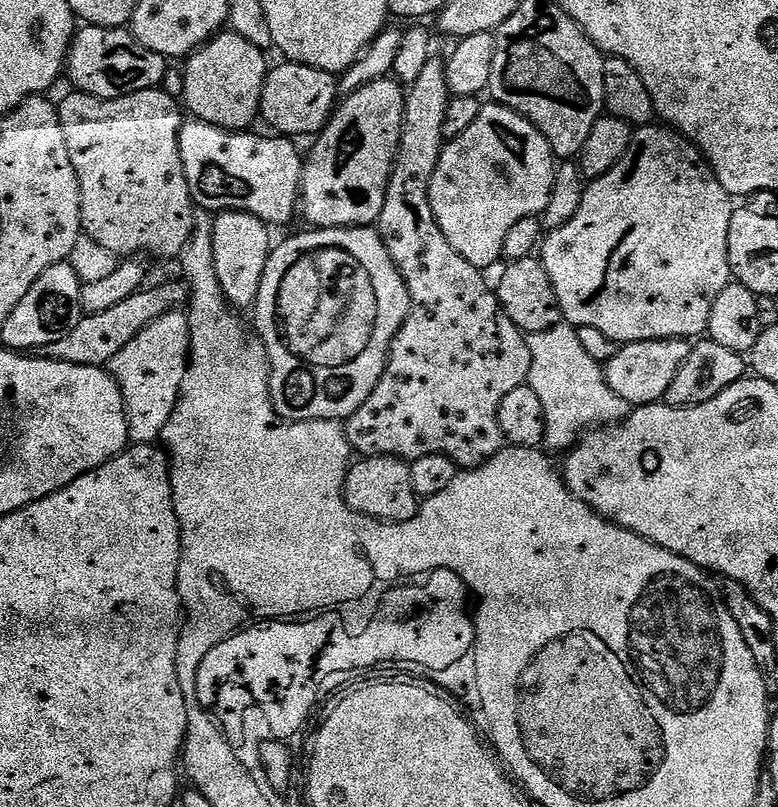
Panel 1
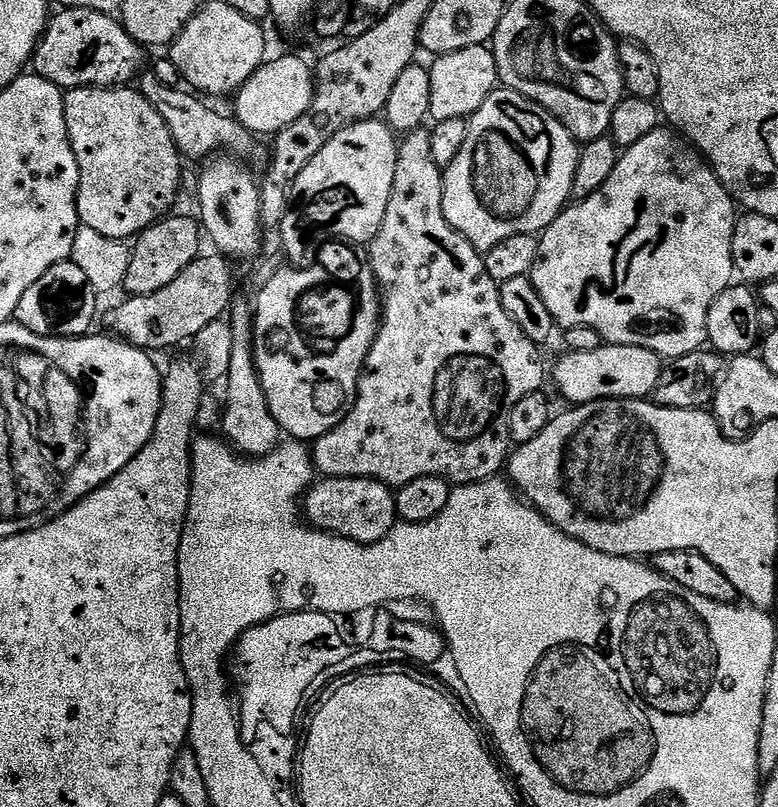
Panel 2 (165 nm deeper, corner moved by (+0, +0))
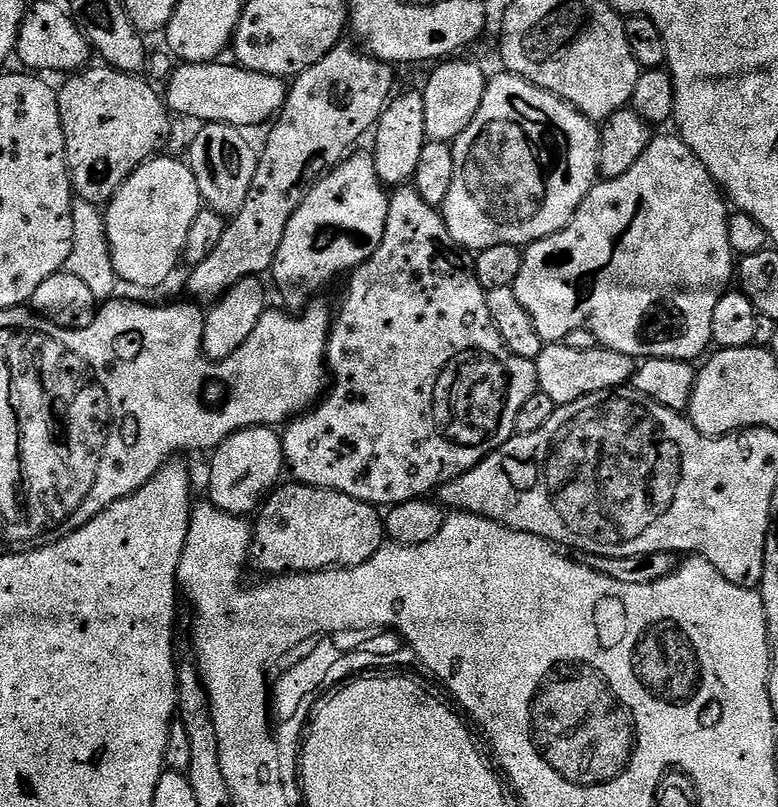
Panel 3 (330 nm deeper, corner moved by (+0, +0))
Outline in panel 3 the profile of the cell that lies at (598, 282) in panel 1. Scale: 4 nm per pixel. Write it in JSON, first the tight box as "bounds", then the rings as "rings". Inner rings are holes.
{"bounds":[514,135,734,362],"rings":[[[653,135],[650,146],[646,146],[642,158],[638,158],[638,162],[634,162],[634,166],[630,166],[626,174],[613,180],[601,179],[592,185],[586,198],[578,206],[574,218],[570,218],[566,227],[558,230],[558,234],[550,234],[546,238],[536,240],[523,249],[522,270],[518,270],[514,287],[518,294],[518,302],[526,306],[526,314],[534,318],[534,326],[538,326],[538,334],[545,342],[563,342],[570,330],[585,328],[594,334],[597,345],[633,358],[670,358],[692,362],[695,361],[695,356],[703,357],[709,351],[707,348],[712,344],[714,306],[718,306],[729,287],[728,279],[731,276],[733,279],[734,276],[734,253],[728,233],[730,208],[716,179],[708,173],[706,166],[702,166],[694,150],[690,150],[690,146],[686,146],[686,142],[680,139],[679,135],[671,135]]]}

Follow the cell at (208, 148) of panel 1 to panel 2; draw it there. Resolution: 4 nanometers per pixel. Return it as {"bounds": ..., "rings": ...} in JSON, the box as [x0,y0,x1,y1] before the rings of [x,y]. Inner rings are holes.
{"bounds":[138,71,254,161],"rings":[[[145,71],[139,77],[138,90],[144,95],[146,102],[150,102],[150,106],[154,106],[154,110],[158,110],[158,114],[162,114],[181,157],[188,159],[189,156],[192,160],[201,159],[200,161],[203,161],[205,158],[211,157],[217,150],[241,154],[240,152],[246,151],[251,146],[252,140],[254,141],[253,133],[247,132],[231,115],[223,116],[222,113],[207,108],[203,104],[205,101],[199,95],[180,86],[171,88],[159,84],[155,71]]]}

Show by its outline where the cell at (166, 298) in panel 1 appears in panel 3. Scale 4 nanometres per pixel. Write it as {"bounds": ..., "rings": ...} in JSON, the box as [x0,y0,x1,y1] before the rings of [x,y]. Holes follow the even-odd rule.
{"bounds":[188,42,394,302],"rings":[[[344,42],[337,44],[334,50],[330,50],[330,54],[326,54],[326,58],[322,58],[322,62],[314,62],[310,70],[291,81],[288,101],[281,108],[278,119],[271,125],[272,133],[269,134],[264,149],[259,149],[254,182],[250,182],[250,194],[246,194],[242,210],[231,217],[222,234],[222,242],[218,242],[218,250],[214,250],[214,254],[191,269],[192,277],[188,284],[197,296],[197,301],[215,302],[240,280],[263,277],[263,272],[265,275],[271,269],[278,254],[278,246],[282,246],[282,234],[286,234],[286,226],[290,226],[290,218],[294,218],[294,210],[298,210],[308,189],[355,149],[352,147],[359,142],[360,136],[367,132],[369,135],[375,129],[385,106],[394,95],[393,65],[385,64],[363,51],[355,52],[346,45]]]}

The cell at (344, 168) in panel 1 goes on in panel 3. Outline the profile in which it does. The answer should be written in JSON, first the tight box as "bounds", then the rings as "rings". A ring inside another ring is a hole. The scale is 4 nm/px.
{"bounds":[270,154,389,309],"rings":[[[352,154],[341,160],[308,189],[304,201],[300,203],[298,210],[294,210],[294,218],[290,218],[290,226],[286,226],[286,234],[282,234],[282,246],[278,246],[270,277],[276,283],[277,290],[284,295],[289,309],[303,309],[335,276],[340,276],[343,272],[351,273],[365,264],[374,250],[378,250],[382,234],[386,234],[389,193],[378,178],[375,159],[371,155],[356,155]]]}

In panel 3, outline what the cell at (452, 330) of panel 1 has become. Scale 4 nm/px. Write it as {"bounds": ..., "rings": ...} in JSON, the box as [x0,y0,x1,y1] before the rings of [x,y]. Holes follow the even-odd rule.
{"bounds":[283,186,538,506],"rings":[[[400,186],[391,193],[386,214],[386,234],[382,234],[378,250],[374,250],[370,259],[351,273],[350,279],[352,281],[348,284],[344,305],[337,316],[335,313],[328,333],[326,368],[330,373],[330,387],[318,406],[297,415],[283,429],[284,463],[290,476],[292,472],[293,481],[350,494],[350,498],[358,498],[367,504],[391,506],[418,500],[435,493],[454,478],[466,474],[485,456],[512,439],[516,430],[518,409],[526,403],[526,398],[530,398],[530,394],[538,390],[536,361],[518,358],[518,354],[514,354],[508,349],[506,342],[502,342],[502,334],[498,334],[498,326],[494,326],[494,318],[490,318],[490,310],[486,306],[488,294],[476,277],[473,253],[465,250],[458,242],[454,242],[454,238],[450,238],[450,230],[443,215],[426,202],[422,202],[415,187]]]}

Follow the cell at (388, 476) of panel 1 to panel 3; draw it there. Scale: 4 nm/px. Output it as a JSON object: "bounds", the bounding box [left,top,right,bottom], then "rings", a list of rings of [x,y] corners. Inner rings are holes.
{"bounds":[251,482,386,574],"rings":[[[299,482],[281,483],[255,517],[251,567],[253,564],[260,572],[272,572],[268,574],[299,574],[358,566],[386,543],[384,516],[376,512],[377,505],[350,498],[350,494]]]}

